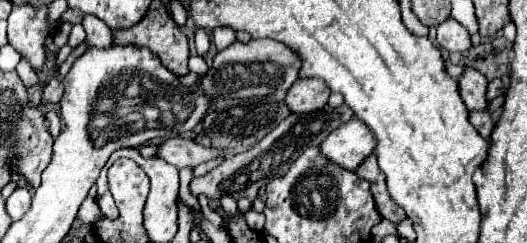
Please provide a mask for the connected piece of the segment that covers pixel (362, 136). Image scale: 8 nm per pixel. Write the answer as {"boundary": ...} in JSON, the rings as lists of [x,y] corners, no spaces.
{"boundary":[[[352,119],[350,123],[344,123],[344,127],[330,133],[320,149],[340,167],[354,171],[354,167],[374,153],[376,145],[378,141],[374,139],[374,133],[362,121]]]}

